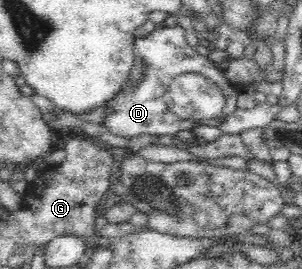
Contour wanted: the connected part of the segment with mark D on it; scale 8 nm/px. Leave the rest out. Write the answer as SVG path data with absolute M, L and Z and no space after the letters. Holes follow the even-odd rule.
M180 26L155 29L144 37L136 38L134 47L134 55L143 59L145 70L136 82L130 81L130 83L127 83L104 106L108 109L108 112L103 125L109 133L128 139L140 135L154 135L156 137L170 135L176 137L179 131L192 130L201 124L219 127L224 118L237 108L239 88L225 79L217 68L217 63L210 60L208 56L198 54L194 47L190 47L186 42L184 30ZM190 72L207 77L223 91L225 106L220 117L210 121L196 122L193 119L180 119L168 109L164 101L164 93L166 93L168 86L178 75Z

